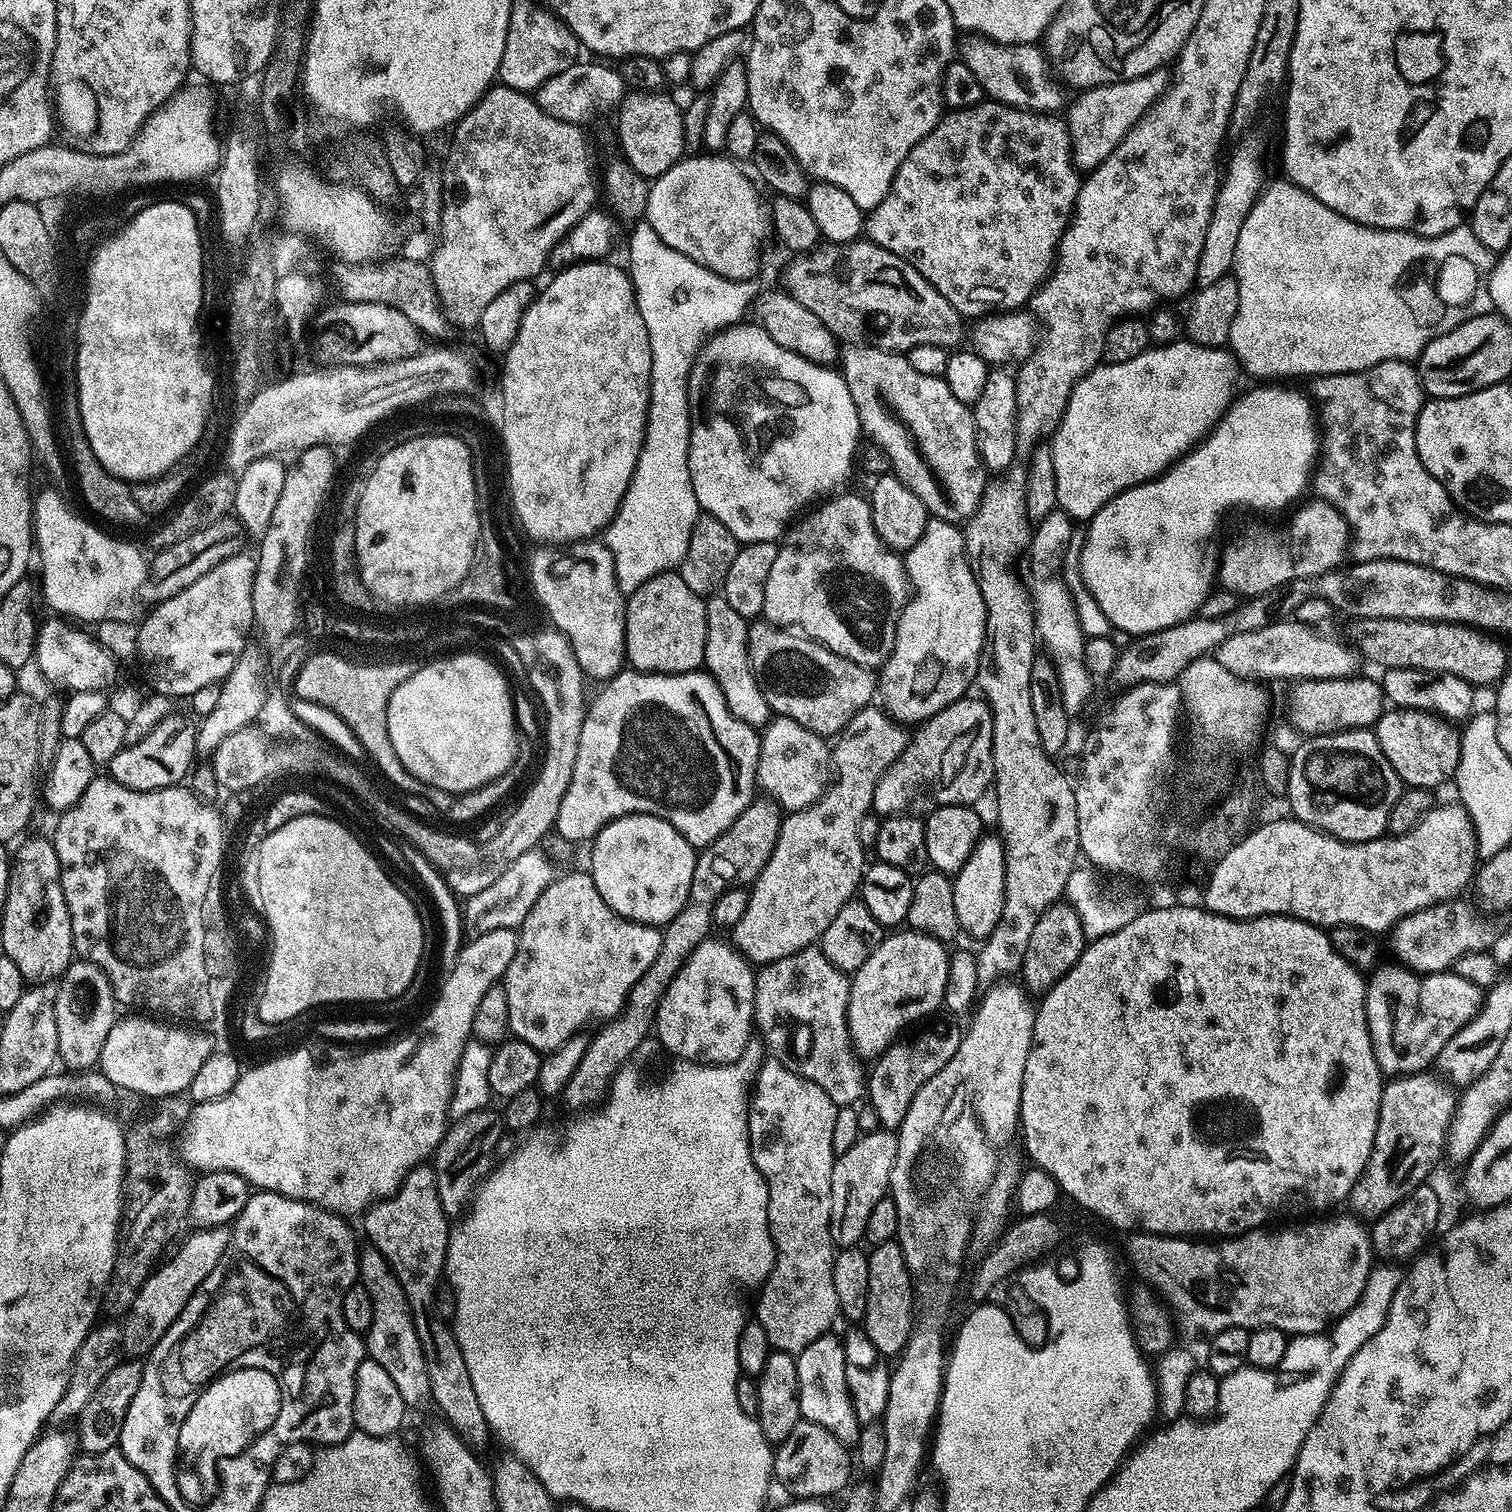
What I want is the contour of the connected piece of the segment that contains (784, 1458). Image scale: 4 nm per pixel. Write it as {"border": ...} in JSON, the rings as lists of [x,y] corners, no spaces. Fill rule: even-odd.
{"border":[[[802,1418],[798,1426],[794,1426],[794,1430],[790,1430],[790,1434],[786,1434],[786,1438],[775,1445],[772,1471],[778,1484],[786,1491],[793,1492],[793,1497],[829,1498],[835,1492],[843,1493],[849,1487],[848,1475],[854,1472],[854,1460],[849,1449],[838,1442],[830,1430]]]}

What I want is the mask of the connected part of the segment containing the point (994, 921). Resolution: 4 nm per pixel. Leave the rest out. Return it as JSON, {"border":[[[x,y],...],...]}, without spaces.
{"border":[[[981,835],[974,846],[970,858],[962,866],[962,870],[955,873],[954,910],[958,913],[958,922],[965,933],[972,936],[986,938],[998,926],[998,918],[1002,918],[1002,902],[1006,890],[1006,854],[1004,842],[999,835]]]}

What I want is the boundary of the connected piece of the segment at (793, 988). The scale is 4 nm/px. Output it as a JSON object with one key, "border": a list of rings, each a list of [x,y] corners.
{"border":[[[819,946],[803,948],[786,958],[778,958],[756,972],[755,1023],[759,1031],[761,1028],[764,1032],[776,1032],[780,1028],[784,1036],[792,1032],[792,1048],[797,1052],[794,1061],[796,1071],[810,1082],[822,1086],[822,1090],[826,1090],[826,1094],[830,1094],[838,1106],[859,1105],[866,1096],[866,1072],[860,1069],[861,1061],[855,1051],[850,1050],[848,1039],[848,999],[851,989],[849,977],[828,961]]]}

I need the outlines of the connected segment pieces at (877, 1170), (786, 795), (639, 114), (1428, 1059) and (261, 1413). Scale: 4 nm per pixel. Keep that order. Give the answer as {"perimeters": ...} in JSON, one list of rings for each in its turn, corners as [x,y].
{"perimeters":[[[[892,1130],[866,1132],[846,1150],[846,1154],[836,1157],[832,1171],[832,1209],[830,1210],[830,1234],[833,1245],[850,1248],[864,1240],[866,1221],[874,1206],[882,1197],[889,1195],[888,1174],[892,1171],[898,1154],[897,1133]]],[[[785,716],[769,719],[759,737],[760,757],[756,767],[759,791],[767,799],[776,801],[785,813],[797,812],[813,804],[830,783],[829,741]]],[[[636,90],[625,95],[615,113],[616,132],[620,135],[623,159],[639,176],[655,178],[666,174],[670,166],[684,159],[684,114],[681,105],[675,104],[663,91],[646,92]]],[[[1385,963],[1383,966],[1377,967],[1375,971],[1367,977],[1366,987],[1364,990],[1364,1005],[1366,1006],[1366,1018],[1368,1019],[1368,1033],[1372,1039],[1374,1046],[1374,1058],[1378,1062],[1381,1073],[1387,1074],[1389,1077],[1404,1076],[1409,1072],[1423,1072],[1435,1061],[1437,1054],[1442,1050],[1442,1046],[1446,1046],[1446,1042],[1450,1042],[1450,1038],[1454,1038],[1454,1034],[1458,1030],[1462,1030],[1462,1026],[1466,1026],[1466,1022],[1470,1022],[1470,1018],[1476,1016],[1476,1011],[1482,1003],[1482,990],[1473,982],[1468,982],[1466,978],[1462,978],[1453,970],[1430,973],[1421,975],[1419,972],[1414,972],[1411,969],[1401,966],[1399,963]]],[[[256,1370],[232,1374],[190,1402],[188,1410],[184,1412],[184,1416],[180,1420],[178,1440],[182,1442],[186,1452],[190,1456],[194,1456],[199,1452],[208,1454],[210,1448],[216,1450],[216,1446],[222,1446],[222,1436],[230,1434],[232,1428],[248,1428],[250,1432],[264,1430],[268,1434],[274,1412],[276,1412],[276,1404],[278,1404],[276,1384],[268,1374],[256,1372]]]]}

